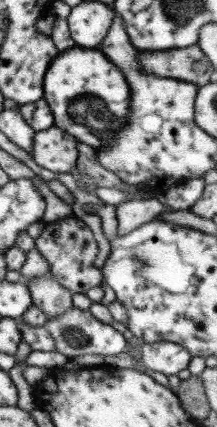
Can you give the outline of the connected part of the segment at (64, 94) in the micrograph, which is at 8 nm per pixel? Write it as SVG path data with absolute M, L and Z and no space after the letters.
M78 45L59 52L44 76L43 98L54 116L54 126L98 151L124 130L130 116L130 85L124 73L98 48Z

